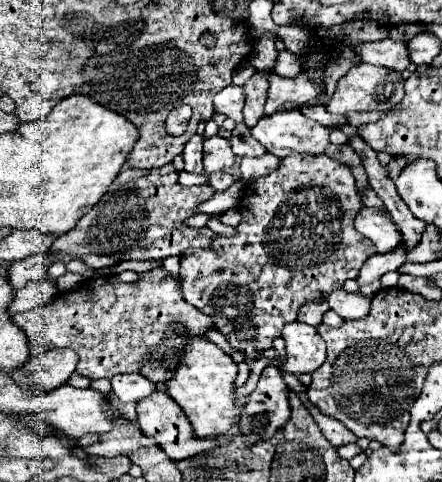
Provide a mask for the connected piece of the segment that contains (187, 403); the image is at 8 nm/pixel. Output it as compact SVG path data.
M172 325L172 327L178 329L188 339L188 343L182 353L182 365L176 369L174 377L166 383L166 391L184 409L196 437L206 439L206 437L226 435L230 427L236 425L238 421L238 409L234 397L236 363L232 361L230 355L226 355L206 337L188 337L184 325Z

